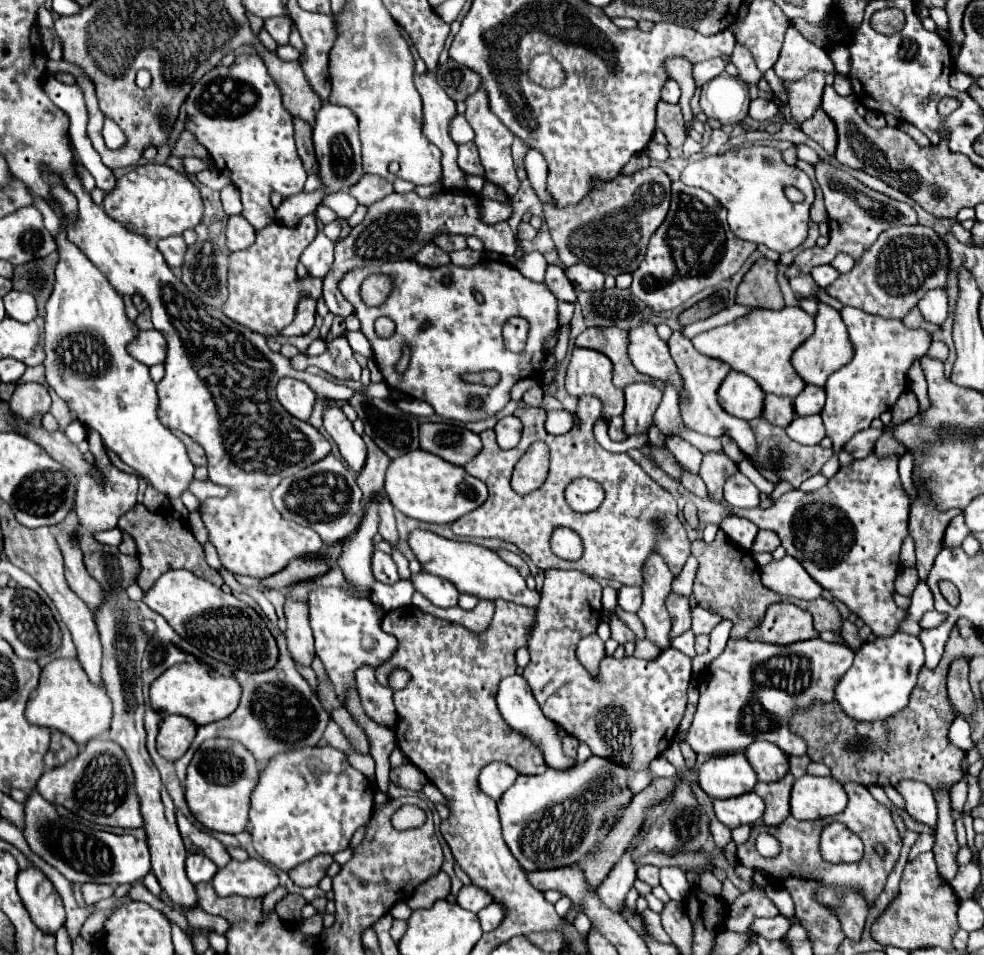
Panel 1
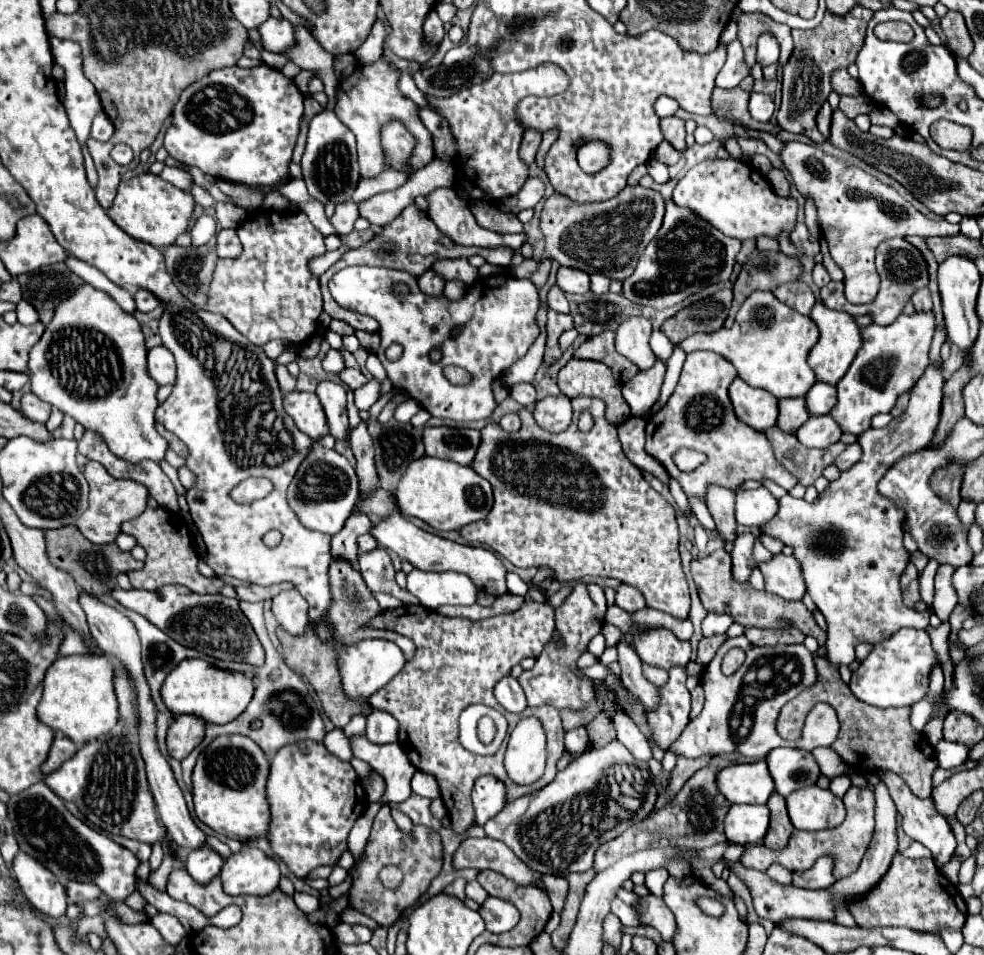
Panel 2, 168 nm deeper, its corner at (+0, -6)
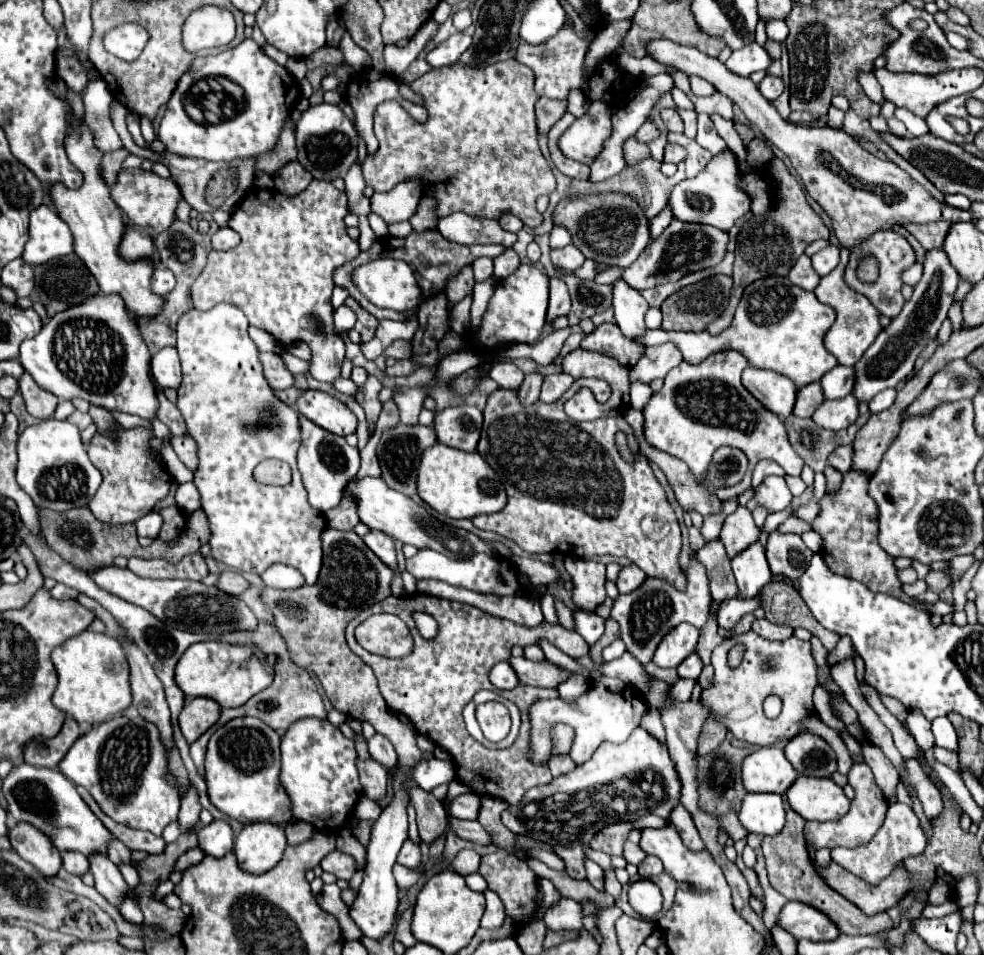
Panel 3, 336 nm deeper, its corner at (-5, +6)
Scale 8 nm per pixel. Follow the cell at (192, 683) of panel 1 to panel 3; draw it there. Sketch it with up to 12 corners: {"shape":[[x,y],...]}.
{"shape":[[192,644],[178,688],[238,708],[270,686],[252,646]]}

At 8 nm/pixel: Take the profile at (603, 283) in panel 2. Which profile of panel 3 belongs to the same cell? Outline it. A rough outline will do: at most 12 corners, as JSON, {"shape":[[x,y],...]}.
{"shape":[[586,260],[576,274],[578,278],[594,280],[598,276],[598,266],[594,260]]}

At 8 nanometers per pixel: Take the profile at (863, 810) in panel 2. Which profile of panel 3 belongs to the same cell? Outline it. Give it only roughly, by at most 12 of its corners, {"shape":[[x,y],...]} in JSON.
{"shape":[[854,762],[856,794],[846,816],[806,822],[814,850],[864,846],[882,826],[888,802],[870,768]]}

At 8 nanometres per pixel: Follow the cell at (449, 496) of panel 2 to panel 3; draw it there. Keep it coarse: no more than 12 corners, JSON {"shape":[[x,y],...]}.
{"shape":[[434,444],[422,454],[418,496],[448,518],[506,506],[478,452]]}

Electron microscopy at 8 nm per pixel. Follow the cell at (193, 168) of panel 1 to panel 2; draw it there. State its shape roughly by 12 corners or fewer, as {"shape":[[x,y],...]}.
{"shape":[[165,166],[159,176],[173,186],[191,190],[191,174]]}

